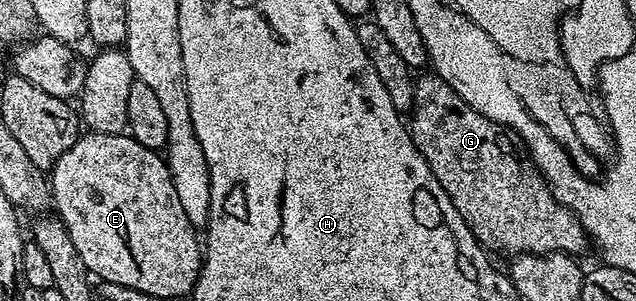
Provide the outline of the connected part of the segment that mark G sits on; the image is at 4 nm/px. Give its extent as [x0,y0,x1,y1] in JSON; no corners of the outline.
[407,72,587,255]

